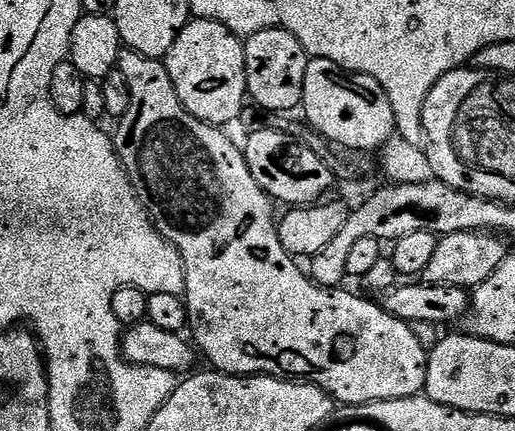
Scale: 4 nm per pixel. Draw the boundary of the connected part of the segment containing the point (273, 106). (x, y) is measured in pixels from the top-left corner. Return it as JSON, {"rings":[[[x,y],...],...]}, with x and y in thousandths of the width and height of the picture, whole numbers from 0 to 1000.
{"rings":[[[524,65],[493,74],[493,84],[472,90],[478,130],[478,195],[482,227],[505,253],[522,260],[567,260],[590,232],[594,158],[602,130],[586,102],[563,74],[544,65]]]}

